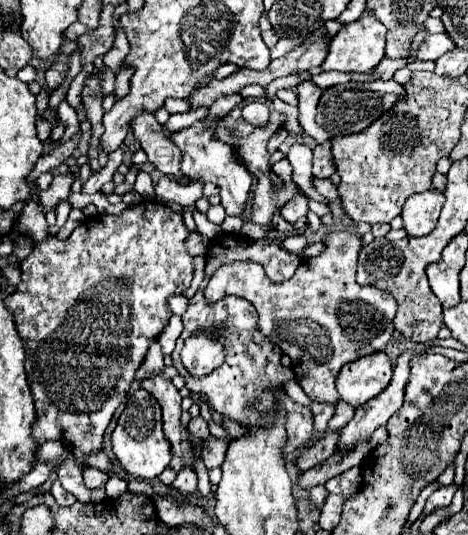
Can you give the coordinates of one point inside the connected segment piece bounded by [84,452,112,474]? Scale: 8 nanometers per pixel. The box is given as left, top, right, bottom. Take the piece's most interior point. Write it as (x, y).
(97, 459)

